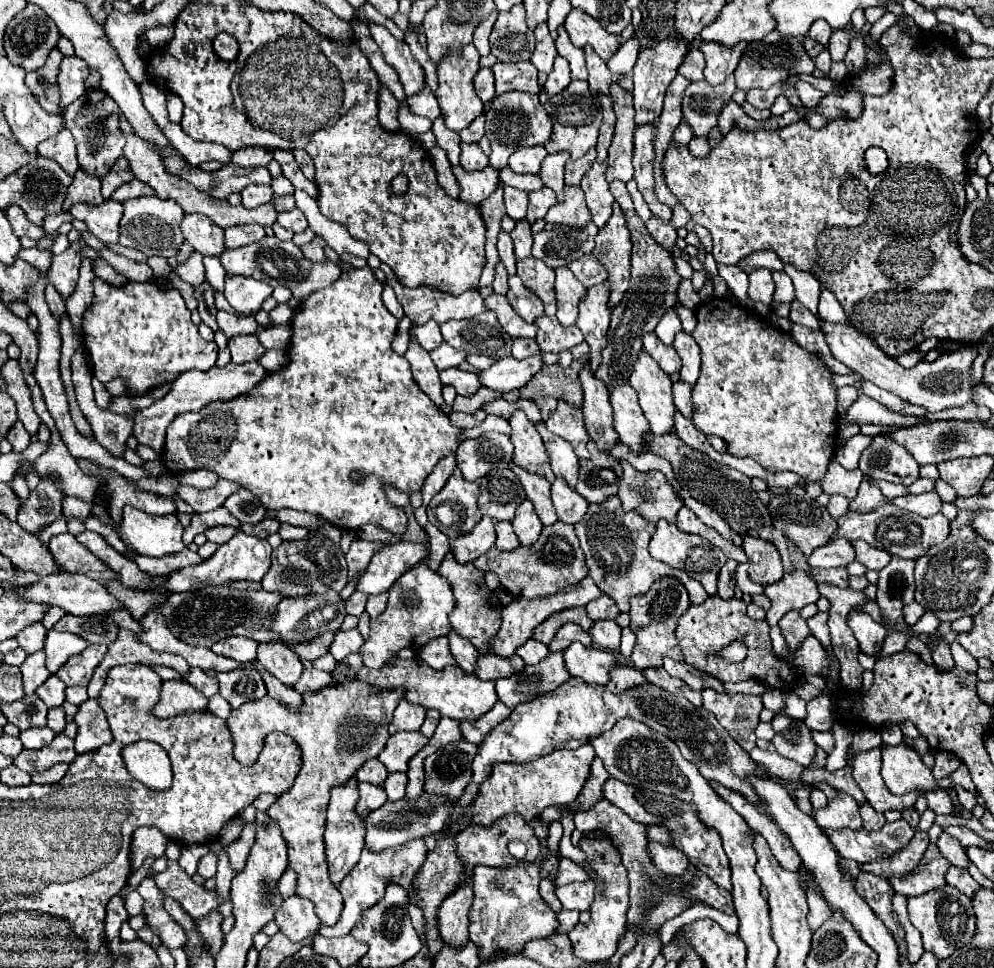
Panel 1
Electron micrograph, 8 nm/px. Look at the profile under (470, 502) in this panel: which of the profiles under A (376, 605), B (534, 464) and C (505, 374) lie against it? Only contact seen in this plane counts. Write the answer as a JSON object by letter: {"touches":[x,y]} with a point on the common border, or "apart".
{"A":"apart","B":"apart","C":"apart"}

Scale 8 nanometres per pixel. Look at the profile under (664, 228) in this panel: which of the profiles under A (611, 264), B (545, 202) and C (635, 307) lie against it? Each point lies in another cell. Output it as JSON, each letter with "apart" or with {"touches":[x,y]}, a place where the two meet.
{"A":"apart","B":"apart","C":{"touches":[654,238]}}

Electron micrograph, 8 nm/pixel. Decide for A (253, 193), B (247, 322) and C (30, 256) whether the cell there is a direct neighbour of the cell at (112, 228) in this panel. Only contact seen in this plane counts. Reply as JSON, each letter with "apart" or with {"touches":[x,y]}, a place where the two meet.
{"A":"apart","B":"apart","C":"apart"}

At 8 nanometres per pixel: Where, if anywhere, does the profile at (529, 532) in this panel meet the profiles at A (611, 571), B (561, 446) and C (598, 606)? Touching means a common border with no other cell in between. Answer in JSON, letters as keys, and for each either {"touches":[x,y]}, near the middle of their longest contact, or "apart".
{"A":"apart","B":"apart","C":"apart"}

